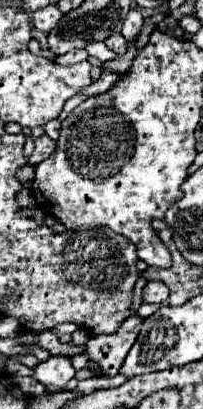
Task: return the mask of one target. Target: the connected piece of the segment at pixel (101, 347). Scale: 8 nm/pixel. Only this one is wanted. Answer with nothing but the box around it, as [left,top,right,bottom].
[85,316,141,376]

